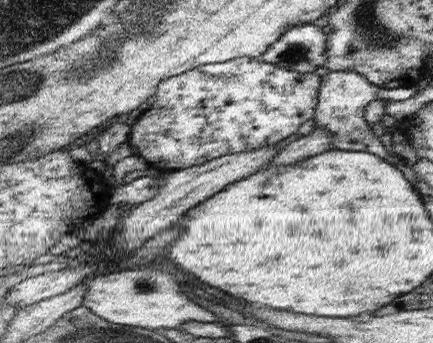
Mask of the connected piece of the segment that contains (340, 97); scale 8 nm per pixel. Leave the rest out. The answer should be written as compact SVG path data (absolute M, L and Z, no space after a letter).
M355 70L331 71L323 76L321 101L317 108L317 127L326 128L335 134L335 148L342 150L366 151L378 154L386 162L394 162L400 170L406 170L406 178L414 178L414 172L406 168L406 163L389 149L387 139L378 139L372 132L372 125L366 122L366 105L372 100L403 101L417 93L416 86L399 86L398 88L380 88L371 83L365 74Z

